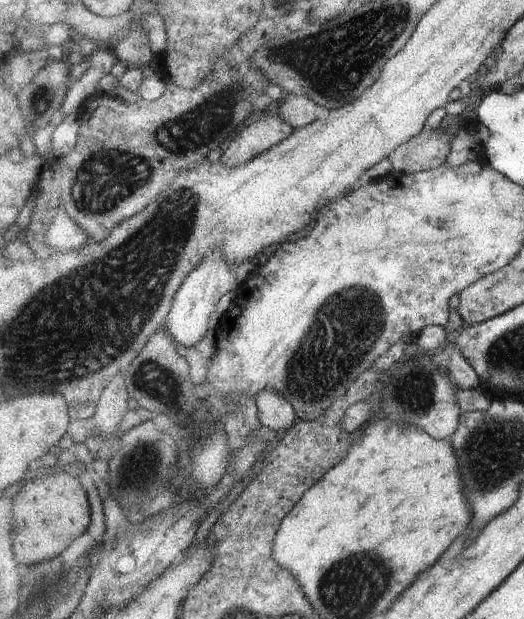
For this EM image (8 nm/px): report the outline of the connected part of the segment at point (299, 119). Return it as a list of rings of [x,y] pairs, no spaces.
[[[286,94],[280,108],[276,108],[276,111],[295,131],[310,126],[318,120],[316,116],[318,105],[310,97]]]

